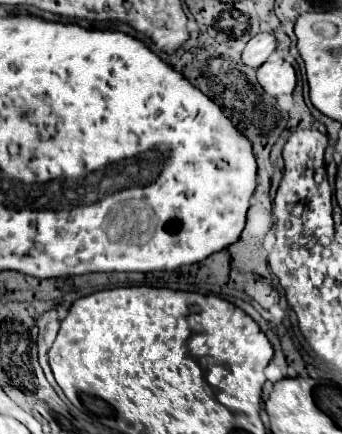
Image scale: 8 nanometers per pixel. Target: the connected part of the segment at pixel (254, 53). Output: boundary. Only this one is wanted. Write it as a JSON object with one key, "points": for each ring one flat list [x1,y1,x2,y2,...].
{"points":[[261,32,261,34,253,36,253,38,247,42,247,46,245,46,243,54,241,54,241,60,243,60,243,64,247,64,249,68,257,70,257,68,269,58,269,54,275,50,275,46,277,46,275,36]]}

